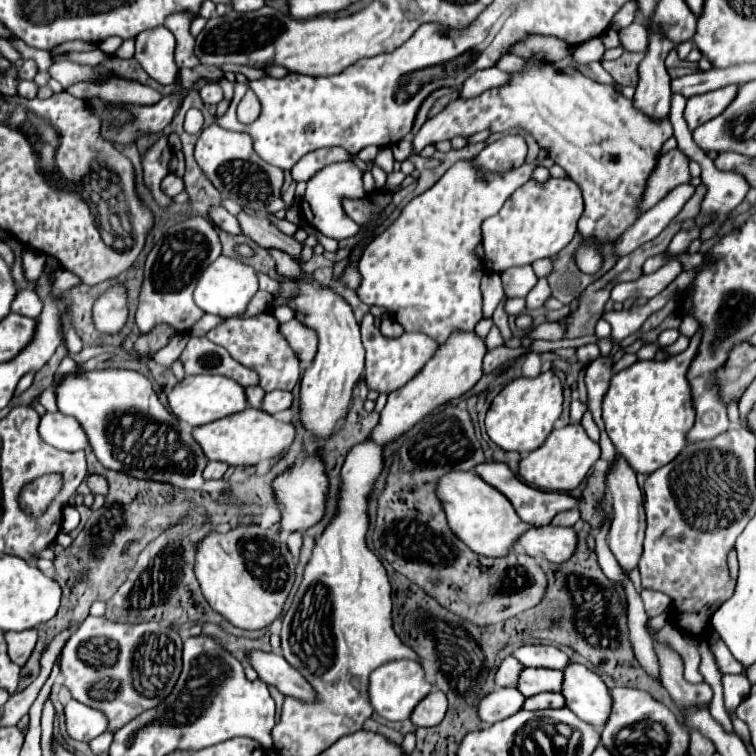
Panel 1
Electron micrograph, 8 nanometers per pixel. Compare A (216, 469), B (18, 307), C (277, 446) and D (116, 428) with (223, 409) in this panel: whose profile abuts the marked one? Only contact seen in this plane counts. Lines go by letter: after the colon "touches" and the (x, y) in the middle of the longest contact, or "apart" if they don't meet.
A: apart
B: apart
C: touches (220, 418)
D: touches (179, 418)

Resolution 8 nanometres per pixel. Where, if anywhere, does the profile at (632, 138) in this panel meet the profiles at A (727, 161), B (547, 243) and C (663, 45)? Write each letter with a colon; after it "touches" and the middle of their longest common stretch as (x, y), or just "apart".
A: apart
B: touches (581, 196)
C: touches (645, 114)

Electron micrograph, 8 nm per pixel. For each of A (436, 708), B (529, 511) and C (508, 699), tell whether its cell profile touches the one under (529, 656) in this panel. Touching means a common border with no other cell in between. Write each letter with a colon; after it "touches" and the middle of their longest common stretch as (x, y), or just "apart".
A: apart
B: apart
C: apart

